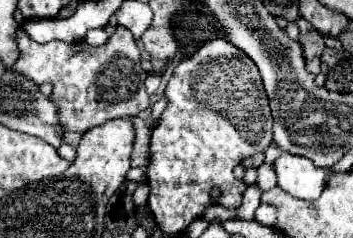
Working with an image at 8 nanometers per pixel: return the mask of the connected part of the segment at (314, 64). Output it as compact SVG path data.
M310 29L306 33L300 33L298 43L302 45L304 59L306 59L306 69L312 75L320 73L320 53L324 49L324 39L316 29Z

